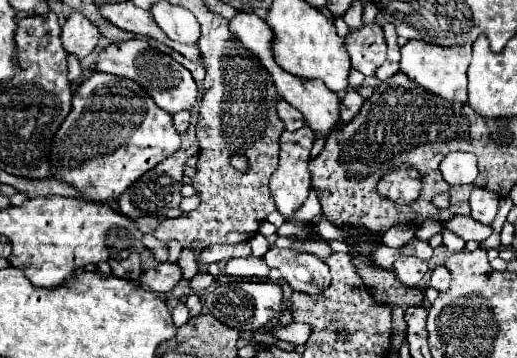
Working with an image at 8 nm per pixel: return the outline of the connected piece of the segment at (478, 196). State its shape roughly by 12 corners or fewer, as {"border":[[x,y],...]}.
{"border":[[474,188],[469,200],[471,217],[490,225],[500,197]]}

